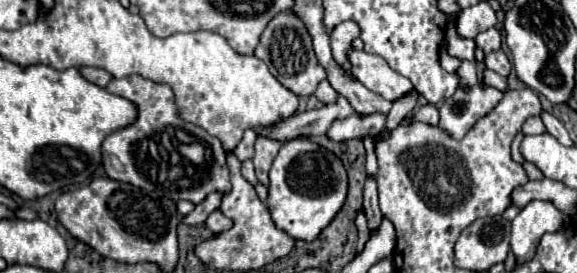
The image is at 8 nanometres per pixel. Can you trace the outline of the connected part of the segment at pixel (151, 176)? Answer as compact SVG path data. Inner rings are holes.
M129 75L121 79L111 79L105 87L109 93L129 99L137 107L137 119L129 127L117 129L101 145L101 157L103 157L103 169L107 177L123 183L131 183L135 187L141 187L145 191L153 191L161 197L169 197L173 201L189 199L193 203L201 203L205 195L213 191L229 191L229 169L225 163L225 149L221 147L221 141L213 135L209 135L205 129L183 121L177 115L177 107L173 101L173 91L169 85L153 83L149 79L143 79L141 75Z

